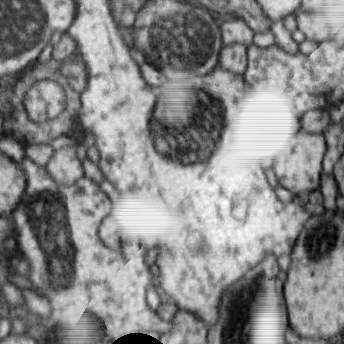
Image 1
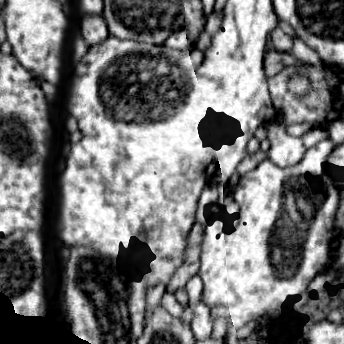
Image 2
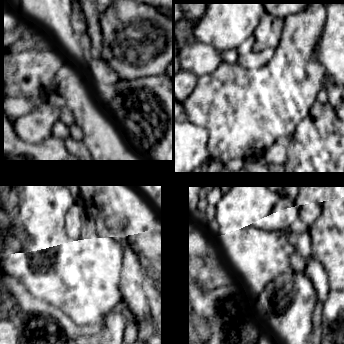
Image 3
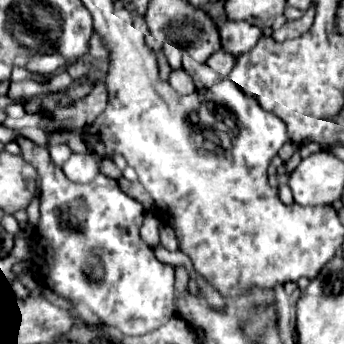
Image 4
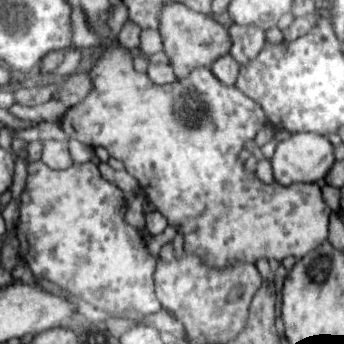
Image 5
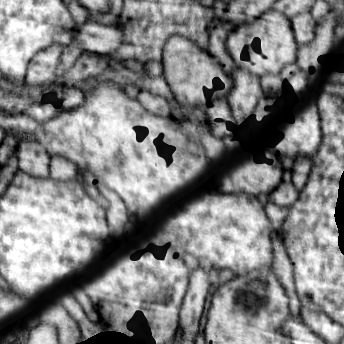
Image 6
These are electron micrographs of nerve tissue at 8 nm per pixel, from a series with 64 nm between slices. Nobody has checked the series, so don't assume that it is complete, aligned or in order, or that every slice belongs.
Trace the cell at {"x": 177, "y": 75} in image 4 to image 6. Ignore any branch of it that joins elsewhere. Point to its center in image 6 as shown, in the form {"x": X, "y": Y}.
{"x": 158, "y": 106}

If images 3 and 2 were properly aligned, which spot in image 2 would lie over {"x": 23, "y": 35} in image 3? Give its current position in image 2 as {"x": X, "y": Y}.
{"x": 306, "y": 60}

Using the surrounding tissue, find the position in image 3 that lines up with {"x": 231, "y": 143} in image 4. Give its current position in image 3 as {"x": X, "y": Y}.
{"x": 152, "y": 138}

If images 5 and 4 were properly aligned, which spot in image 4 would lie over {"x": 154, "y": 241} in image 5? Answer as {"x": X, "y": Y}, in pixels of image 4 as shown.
{"x": 170, "y": 257}

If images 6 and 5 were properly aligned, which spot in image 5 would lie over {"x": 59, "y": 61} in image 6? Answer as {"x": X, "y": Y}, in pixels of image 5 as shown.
{"x": 67, "y": 56}

